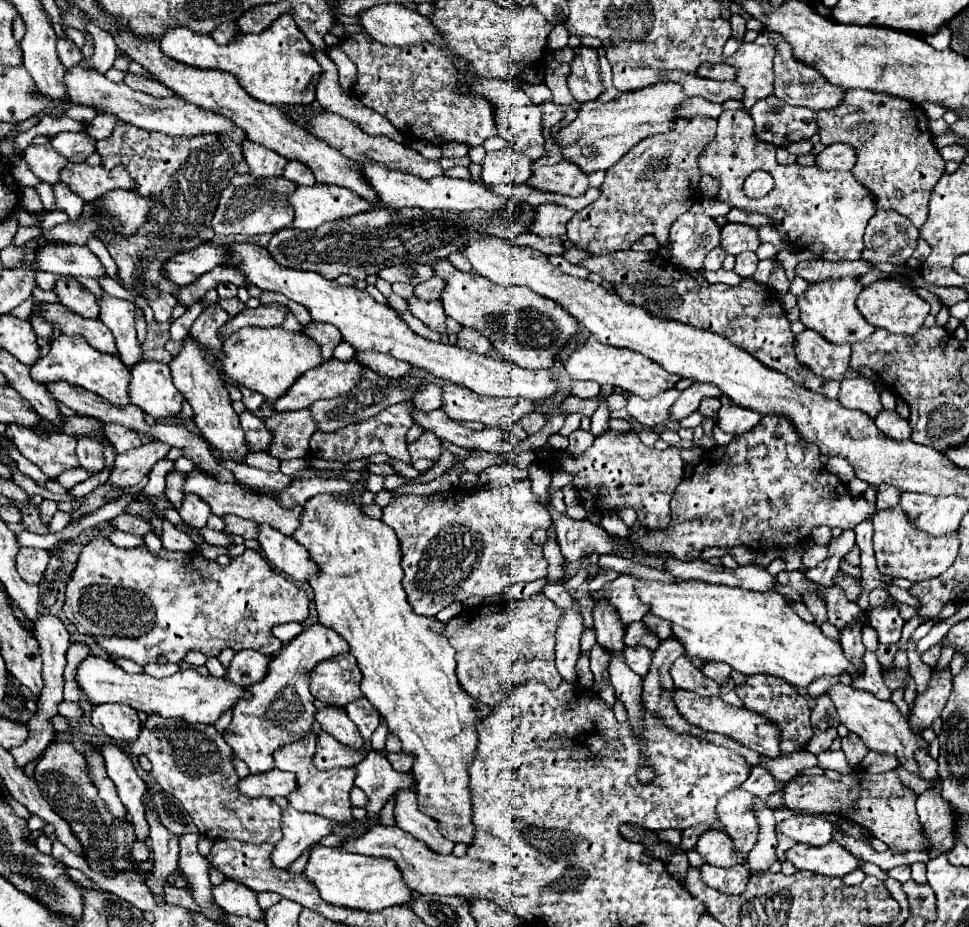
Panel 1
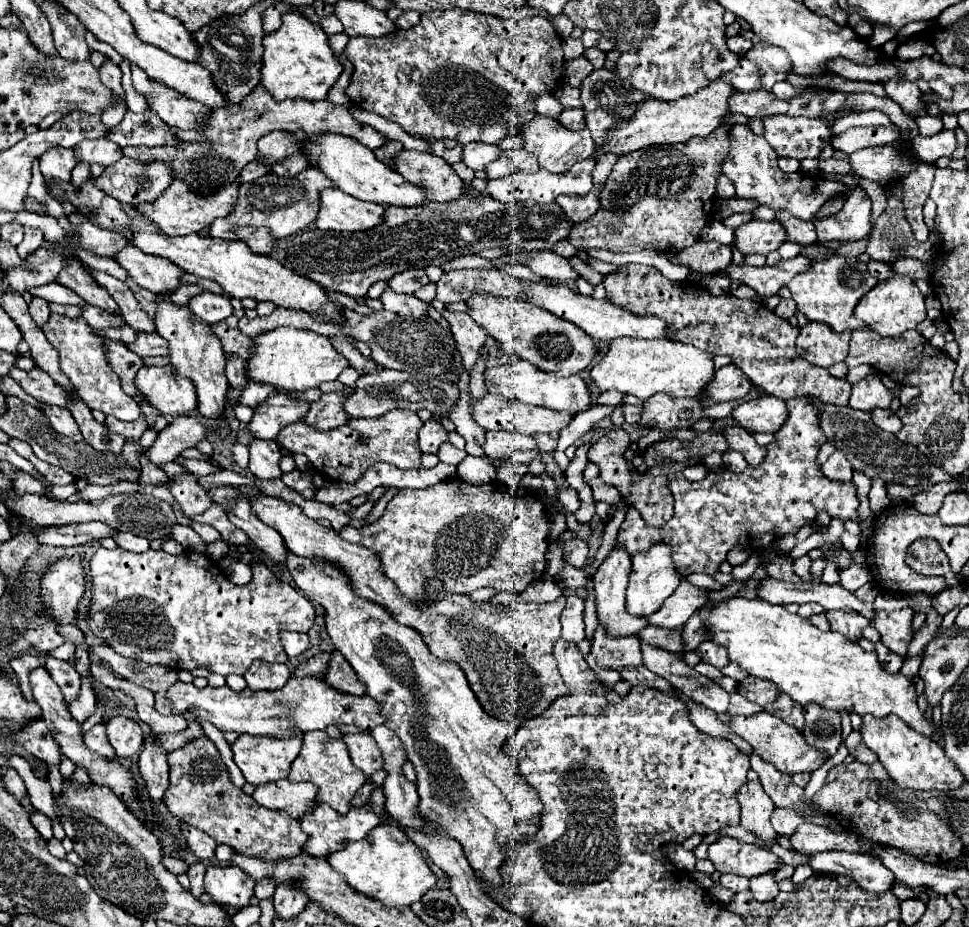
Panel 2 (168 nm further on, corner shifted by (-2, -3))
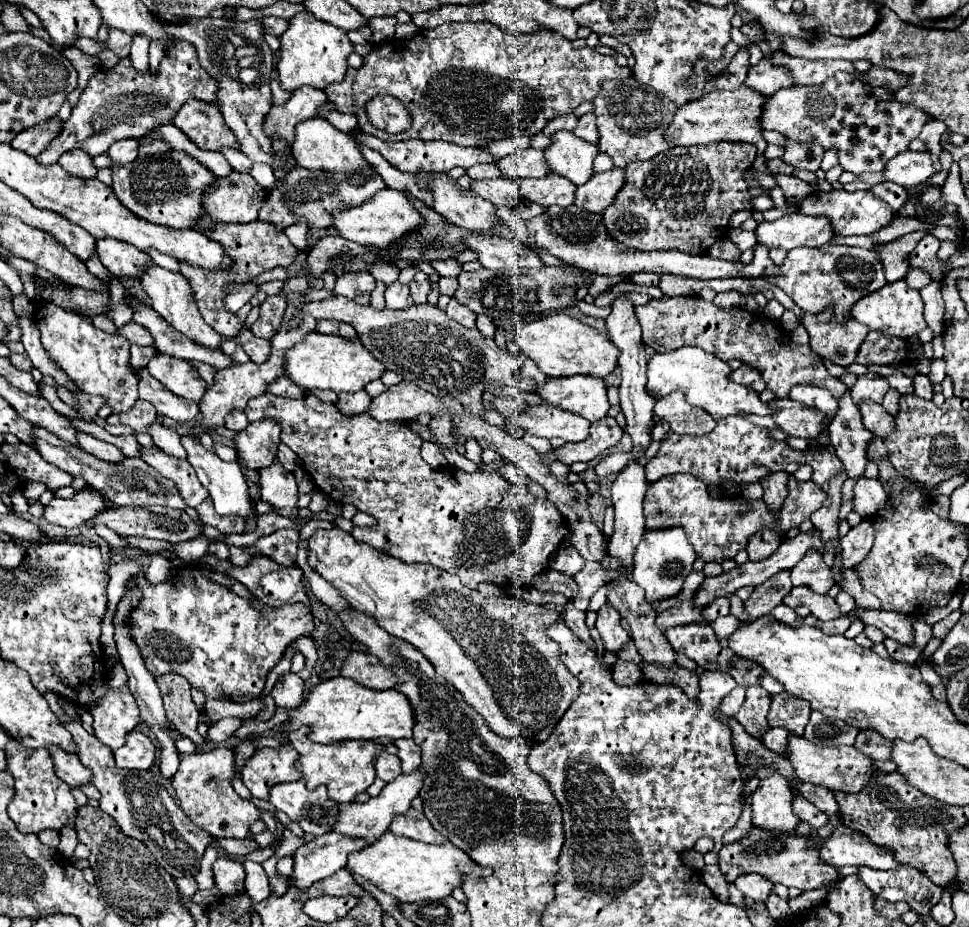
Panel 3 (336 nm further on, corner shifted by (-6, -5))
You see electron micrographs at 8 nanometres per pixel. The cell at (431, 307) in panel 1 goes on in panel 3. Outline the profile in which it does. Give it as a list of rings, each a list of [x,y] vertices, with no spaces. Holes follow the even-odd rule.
[[[394,282],[386,288],[386,306],[392,310],[406,310],[408,306],[412,306],[412,298],[406,296],[406,284]]]

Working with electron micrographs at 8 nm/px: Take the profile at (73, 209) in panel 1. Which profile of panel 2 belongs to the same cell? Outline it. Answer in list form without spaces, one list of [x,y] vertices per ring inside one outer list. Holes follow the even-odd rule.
[[[78,164],[74,170],[72,170],[72,186],[74,188],[80,188],[80,184],[84,184],[84,180],[90,178],[90,166],[88,164]]]

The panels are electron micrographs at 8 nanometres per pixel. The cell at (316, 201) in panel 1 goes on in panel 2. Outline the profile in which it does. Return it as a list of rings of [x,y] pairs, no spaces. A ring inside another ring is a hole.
[[[326,188],[320,192],[320,210],[314,224],[318,230],[358,232],[380,224],[382,216],[384,206],[348,196],[340,188]]]

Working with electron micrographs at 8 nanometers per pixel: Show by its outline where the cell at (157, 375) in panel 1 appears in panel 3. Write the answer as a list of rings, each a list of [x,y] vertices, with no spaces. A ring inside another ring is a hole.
[[[156,354],[146,370],[176,396],[194,402],[200,402],[200,398],[204,396],[206,382],[188,360],[168,358],[168,354]]]

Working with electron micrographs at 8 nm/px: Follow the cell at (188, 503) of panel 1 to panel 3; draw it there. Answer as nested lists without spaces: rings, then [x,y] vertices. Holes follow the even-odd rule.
[[[138,446],[138,450],[140,450],[140,458],[146,464],[150,464],[162,476],[174,480],[174,484],[178,486],[178,490],[188,506],[196,508],[198,504],[202,504],[208,498],[208,492],[202,488],[200,480],[196,478],[196,472],[192,470],[192,466],[186,460],[170,456],[166,452],[162,452],[158,446],[152,446],[152,448]]]

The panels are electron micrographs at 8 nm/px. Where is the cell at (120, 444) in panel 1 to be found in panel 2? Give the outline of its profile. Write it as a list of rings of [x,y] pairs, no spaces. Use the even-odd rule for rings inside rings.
[[[106,416],[106,426],[110,432],[116,432],[116,434],[124,436],[126,440],[138,440],[146,432],[148,422],[144,416],[140,416],[134,422],[122,422],[122,420],[116,420],[114,416]]]

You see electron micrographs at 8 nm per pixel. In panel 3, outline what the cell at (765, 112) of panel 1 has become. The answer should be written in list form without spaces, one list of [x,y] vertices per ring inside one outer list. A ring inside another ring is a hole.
[[[786,140],[786,154],[784,154],[784,162],[800,168],[800,170],[808,170],[808,172],[816,172],[820,168],[822,156],[824,156],[824,148],[818,144],[798,144],[792,140]]]

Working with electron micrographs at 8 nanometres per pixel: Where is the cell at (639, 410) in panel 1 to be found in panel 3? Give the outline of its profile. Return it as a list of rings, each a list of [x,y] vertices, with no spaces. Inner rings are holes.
[[[672,392],[656,402],[654,416],[668,422],[676,434],[702,436],[716,428],[716,420],[706,412],[686,402],[684,394]]]

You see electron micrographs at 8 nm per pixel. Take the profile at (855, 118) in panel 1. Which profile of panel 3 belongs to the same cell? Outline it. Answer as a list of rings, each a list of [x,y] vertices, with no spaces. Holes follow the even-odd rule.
[[[926,236],[924,240],[918,242],[914,252],[910,254],[910,266],[928,272],[928,276],[932,280],[940,280],[944,264],[942,264],[942,260],[936,258],[938,248],[940,248],[940,240],[934,236]]]

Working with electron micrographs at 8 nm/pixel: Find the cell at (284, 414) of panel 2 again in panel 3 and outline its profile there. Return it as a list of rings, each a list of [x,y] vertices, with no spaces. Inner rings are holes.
[[[260,420],[248,424],[246,430],[234,438],[236,462],[248,470],[268,468],[276,460],[280,444],[280,426],[274,420]]]

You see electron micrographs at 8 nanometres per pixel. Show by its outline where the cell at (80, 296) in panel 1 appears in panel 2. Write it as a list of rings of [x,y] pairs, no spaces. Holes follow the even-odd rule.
[[[82,306],[82,318],[94,328],[94,330],[104,330],[104,328],[110,328],[110,326],[120,326],[124,324],[124,320],[120,316],[114,316],[114,314],[108,314],[96,306]]]

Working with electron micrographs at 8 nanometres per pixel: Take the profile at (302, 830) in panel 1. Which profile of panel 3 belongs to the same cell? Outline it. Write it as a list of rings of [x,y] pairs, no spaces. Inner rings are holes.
[[[418,766],[418,770],[414,774],[400,774],[396,780],[388,782],[376,798],[370,798],[364,804],[348,802],[348,804],[340,806],[340,822],[334,826],[334,830],[344,836],[366,838],[370,844],[376,842],[376,838],[380,838],[380,834],[384,834],[388,830],[392,818],[396,814],[404,814],[410,808],[412,800],[418,796],[420,788],[424,786],[424,778],[426,778],[426,772],[422,766]]]

